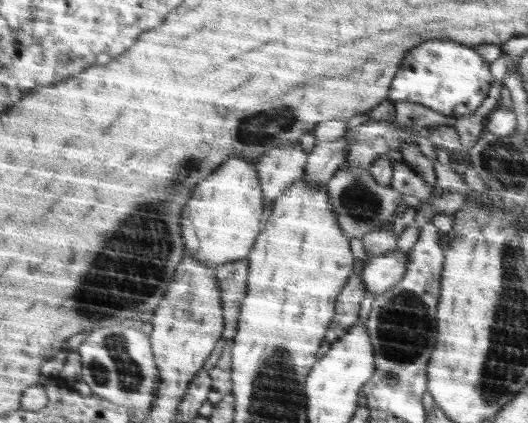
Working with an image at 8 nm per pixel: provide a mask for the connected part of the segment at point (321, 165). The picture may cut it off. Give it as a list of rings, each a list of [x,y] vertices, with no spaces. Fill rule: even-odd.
[[[345,136],[334,142],[316,142],[307,155],[304,179],[312,185],[326,185],[338,171],[347,155]]]

